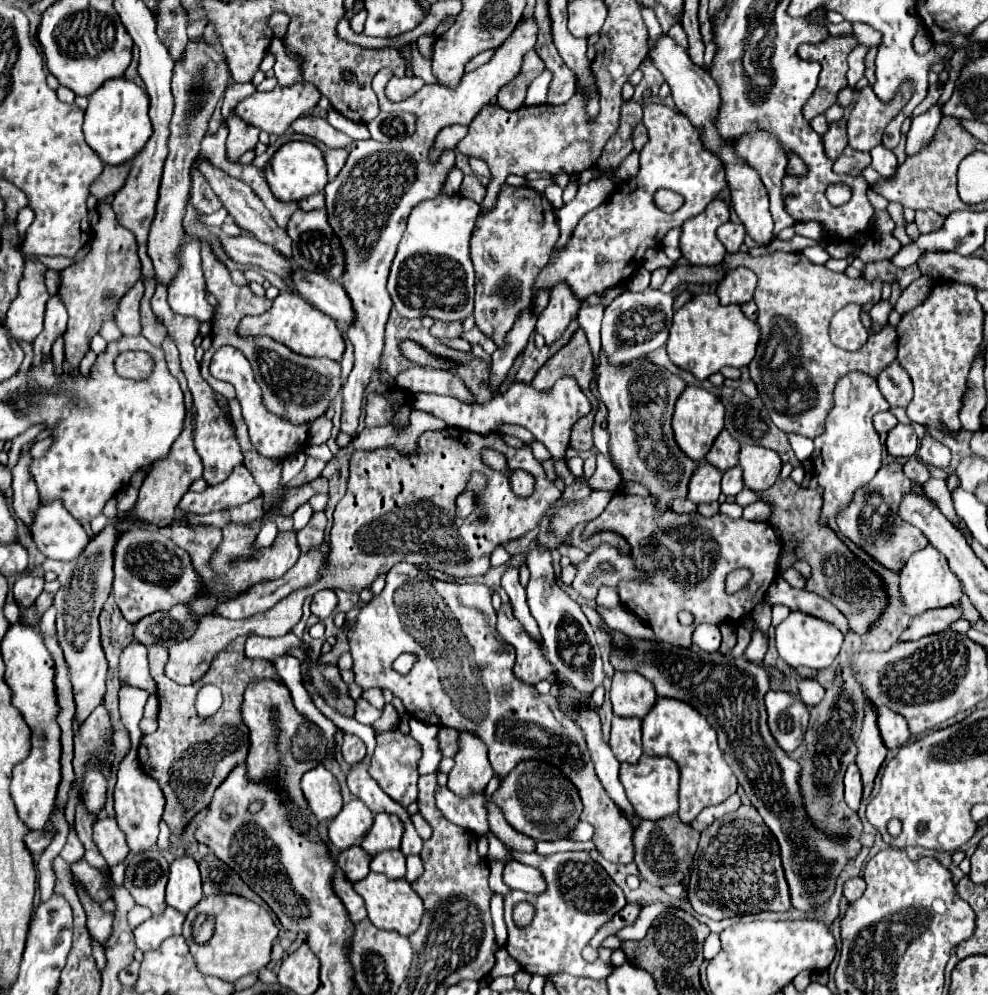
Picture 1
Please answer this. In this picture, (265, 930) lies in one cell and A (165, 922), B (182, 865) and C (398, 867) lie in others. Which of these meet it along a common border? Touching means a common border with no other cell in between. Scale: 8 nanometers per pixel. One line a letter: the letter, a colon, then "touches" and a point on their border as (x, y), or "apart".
A: touches (183, 924)
B: touches (194, 907)
C: apart

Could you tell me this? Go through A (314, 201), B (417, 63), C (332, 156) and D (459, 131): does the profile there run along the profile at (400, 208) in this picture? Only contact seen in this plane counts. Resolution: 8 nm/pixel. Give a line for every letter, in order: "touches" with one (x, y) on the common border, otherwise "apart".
A: touches (324, 200)
B: touches (432, 84)
C: touches (342, 167)
D: touches (447, 148)

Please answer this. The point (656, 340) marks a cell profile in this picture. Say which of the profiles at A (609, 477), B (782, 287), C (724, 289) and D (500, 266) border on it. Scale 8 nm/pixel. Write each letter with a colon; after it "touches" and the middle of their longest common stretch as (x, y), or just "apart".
A: apart
B: touches (669, 292)
C: apart
D: apart

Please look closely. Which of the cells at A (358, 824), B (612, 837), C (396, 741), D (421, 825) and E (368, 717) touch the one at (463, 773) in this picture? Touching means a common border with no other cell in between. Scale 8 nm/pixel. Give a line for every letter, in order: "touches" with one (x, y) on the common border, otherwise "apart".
A: apart
B: touches (484, 746)
C: apart
D: apart
E: apart

